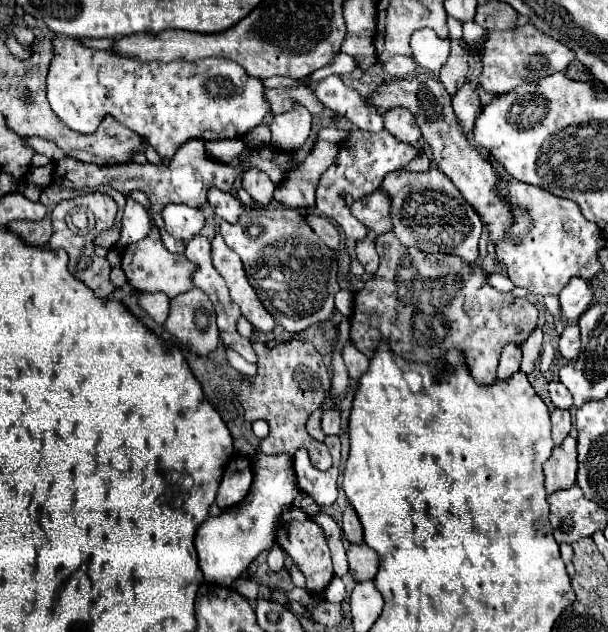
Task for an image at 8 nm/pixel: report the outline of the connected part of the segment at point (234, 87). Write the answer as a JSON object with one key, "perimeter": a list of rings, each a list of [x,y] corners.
{"perimeter":[[[58,36],[54,40],[54,58],[46,80],[46,97],[58,118],[72,130],[88,134],[97,130],[106,114],[114,116],[120,124],[140,134],[164,160],[174,158],[178,148],[192,140],[222,140],[242,138],[248,130],[264,122],[270,114],[266,88],[260,78],[248,76],[232,60],[204,58],[196,62],[138,62],[112,56],[108,50],[92,50],[82,46],[70,36]]]}

